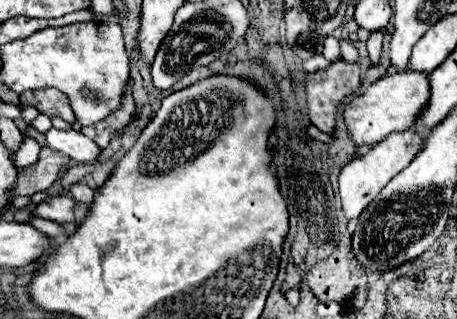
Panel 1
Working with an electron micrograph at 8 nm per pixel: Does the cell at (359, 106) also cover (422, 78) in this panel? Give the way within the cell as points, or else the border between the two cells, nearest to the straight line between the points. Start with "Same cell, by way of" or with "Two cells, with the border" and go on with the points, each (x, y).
Same cell, by way of (383, 106)

